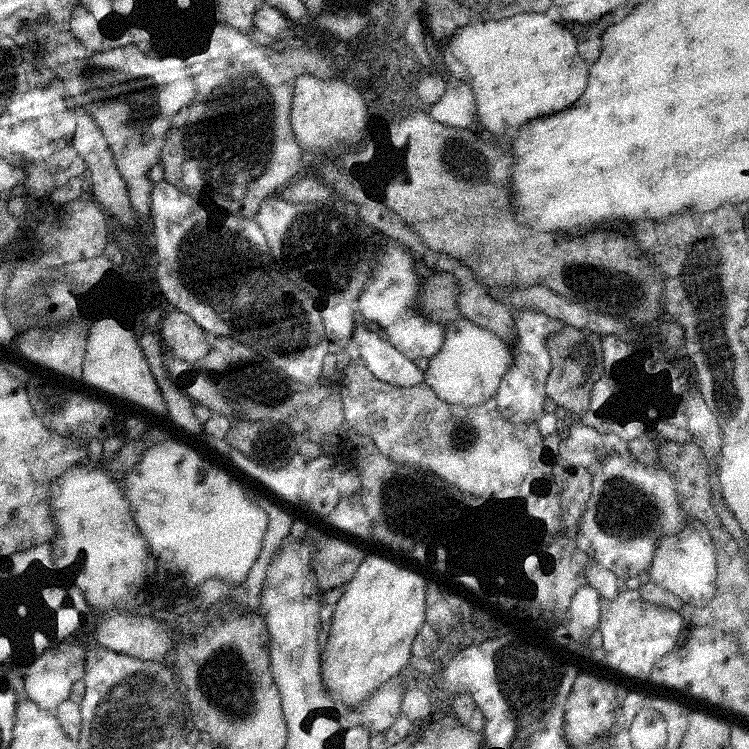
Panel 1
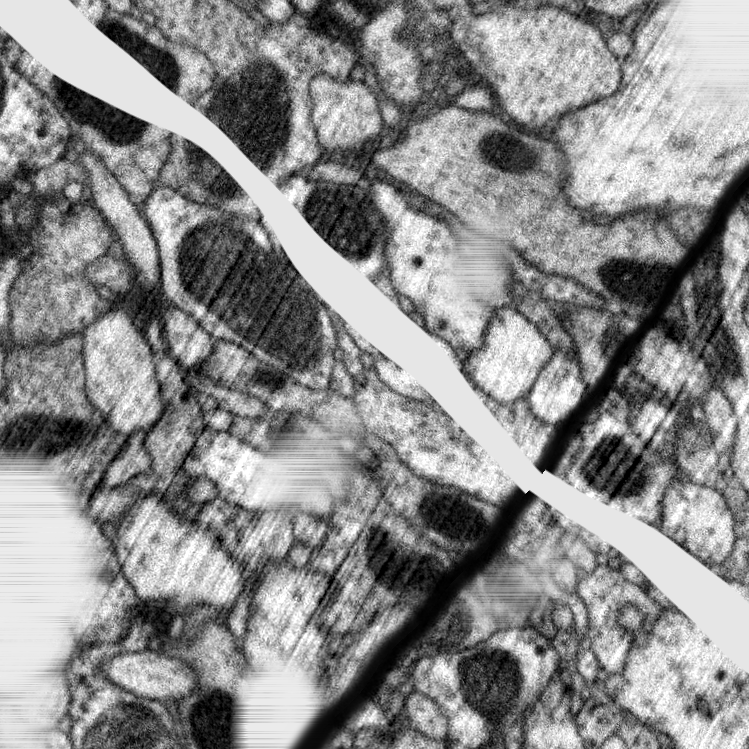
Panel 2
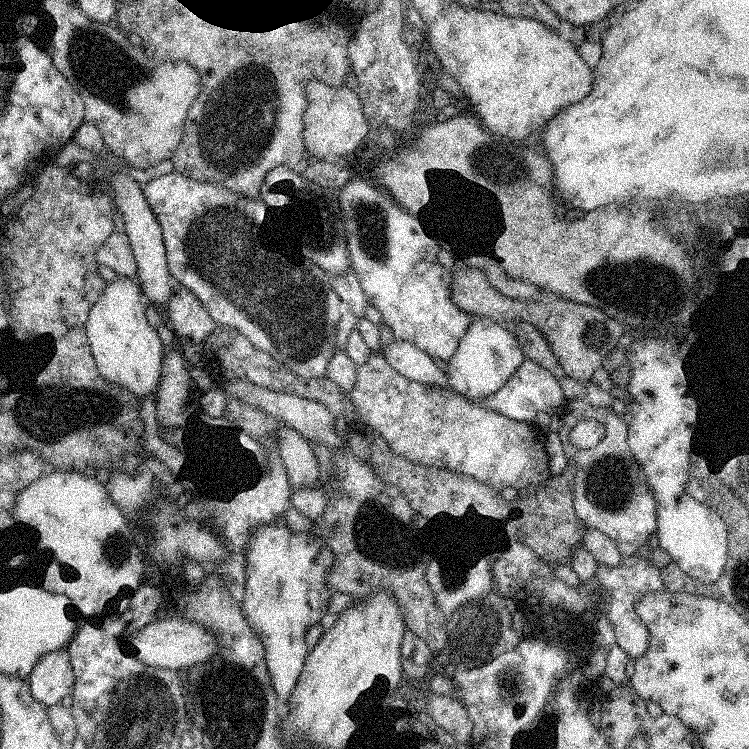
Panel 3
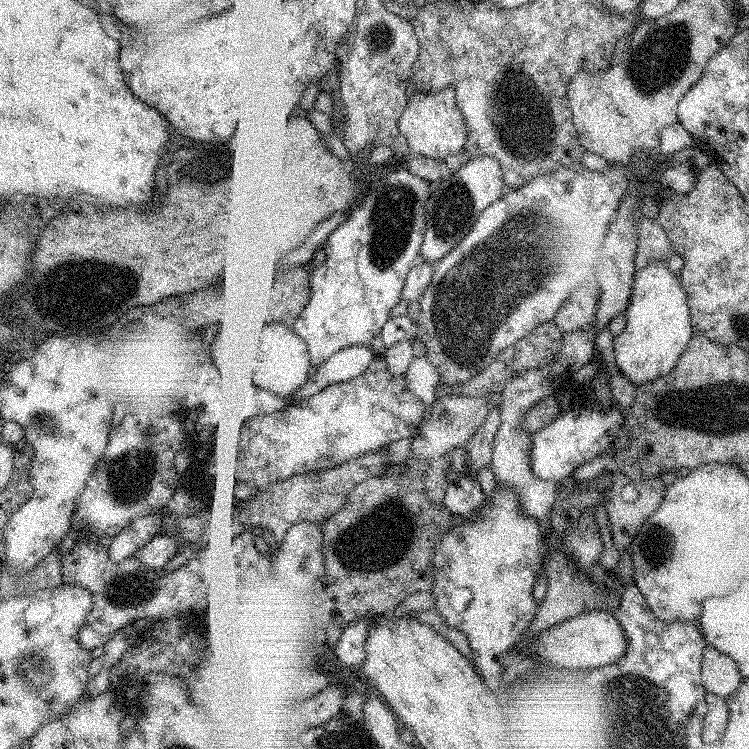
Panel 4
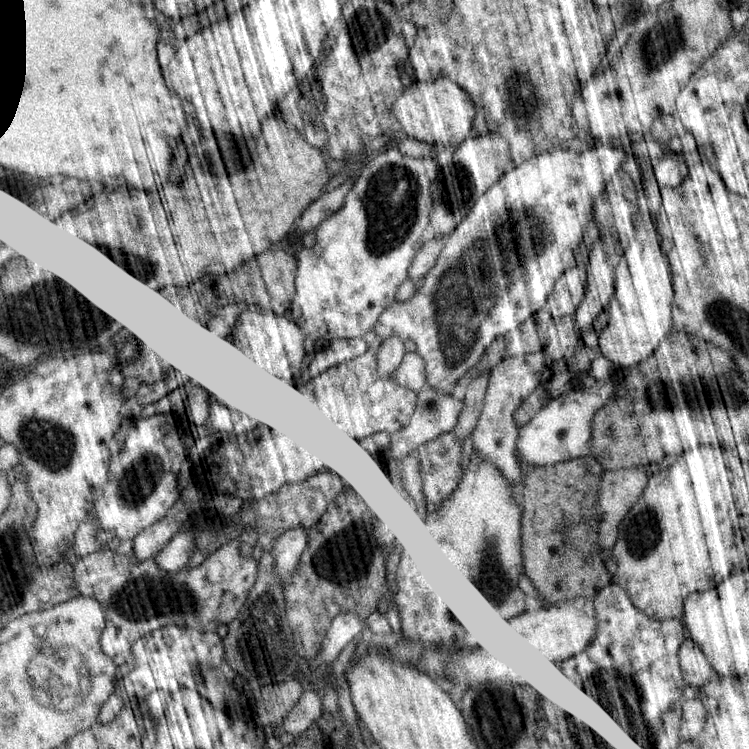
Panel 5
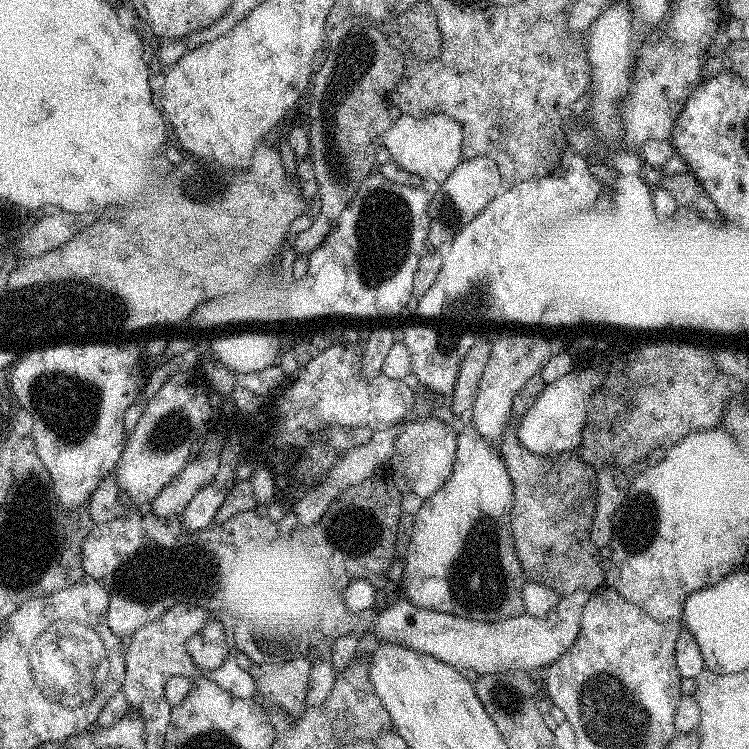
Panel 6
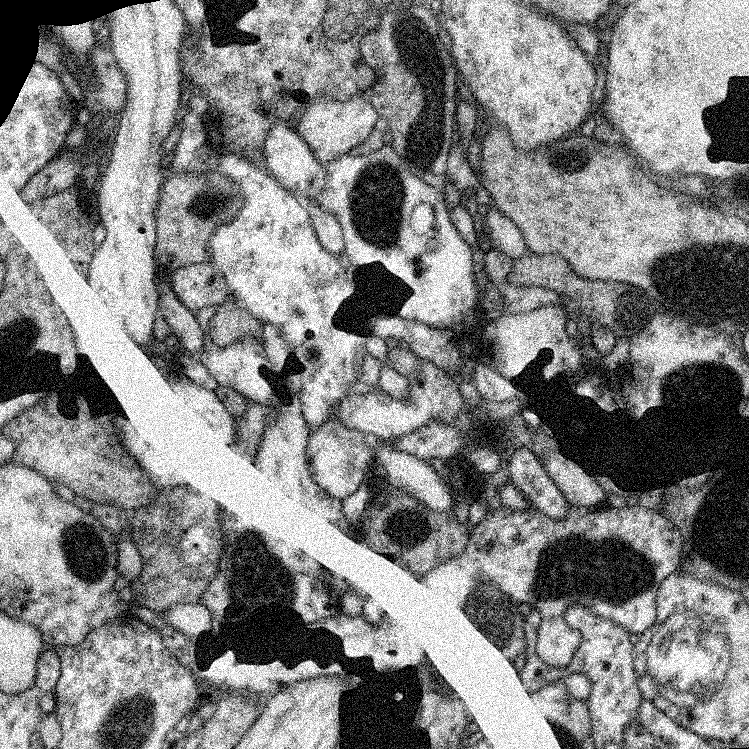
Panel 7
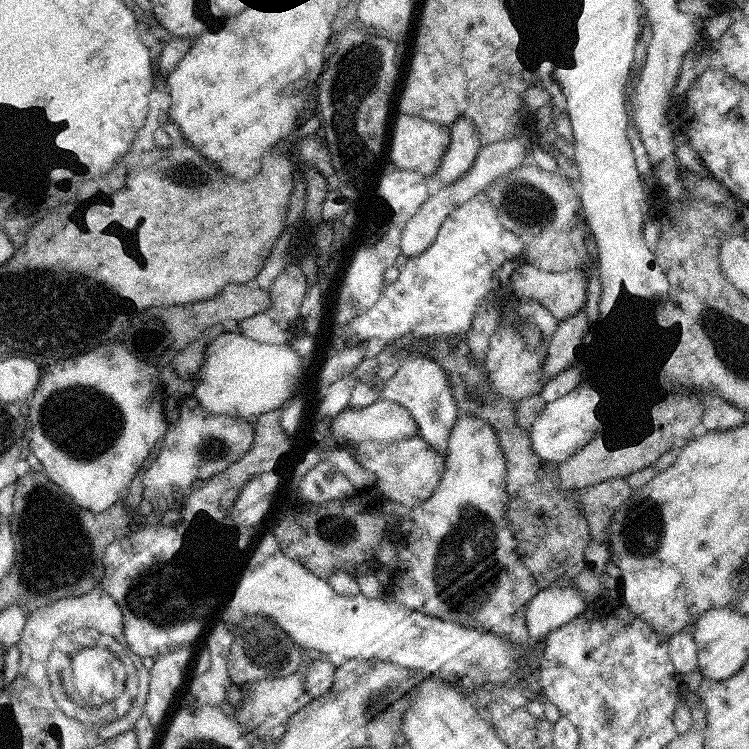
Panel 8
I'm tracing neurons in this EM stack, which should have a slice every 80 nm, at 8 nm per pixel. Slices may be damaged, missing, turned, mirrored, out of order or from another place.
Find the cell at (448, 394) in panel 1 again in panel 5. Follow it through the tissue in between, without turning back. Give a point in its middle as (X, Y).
(272, 345)

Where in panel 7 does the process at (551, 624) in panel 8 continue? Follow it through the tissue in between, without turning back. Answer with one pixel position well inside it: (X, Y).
(193, 619)

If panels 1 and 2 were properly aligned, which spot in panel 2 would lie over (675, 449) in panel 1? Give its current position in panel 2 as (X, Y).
(680, 421)

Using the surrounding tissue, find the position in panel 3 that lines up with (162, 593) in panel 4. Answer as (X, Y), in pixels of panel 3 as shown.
(567, 593)

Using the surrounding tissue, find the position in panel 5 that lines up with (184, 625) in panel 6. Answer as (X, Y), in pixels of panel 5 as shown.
(175, 645)

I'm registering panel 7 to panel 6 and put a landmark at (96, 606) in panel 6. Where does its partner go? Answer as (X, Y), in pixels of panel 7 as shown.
(666, 600)

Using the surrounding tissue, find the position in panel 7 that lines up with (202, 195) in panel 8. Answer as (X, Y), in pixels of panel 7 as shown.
(573, 176)

